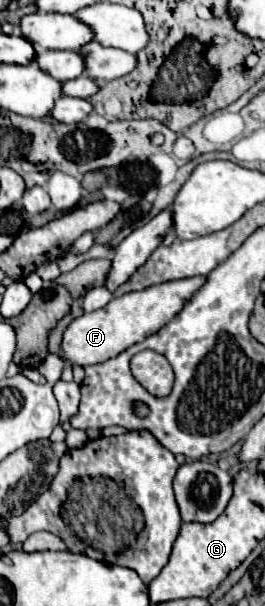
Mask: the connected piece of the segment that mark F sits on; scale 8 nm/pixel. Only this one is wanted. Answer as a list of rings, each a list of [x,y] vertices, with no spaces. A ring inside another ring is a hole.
[[[203,276],[163,282],[145,288],[141,292],[129,292],[121,298],[113,298],[105,308],[99,308],[95,312],[89,314],[85,312],[83,316],[75,318],[63,334],[63,342],[61,342],[63,360],[71,366],[85,368],[119,356],[129,346],[145,340],[147,336],[155,334],[159,328],[163,328],[185,306],[185,302],[203,286],[203,282],[205,282]]]

